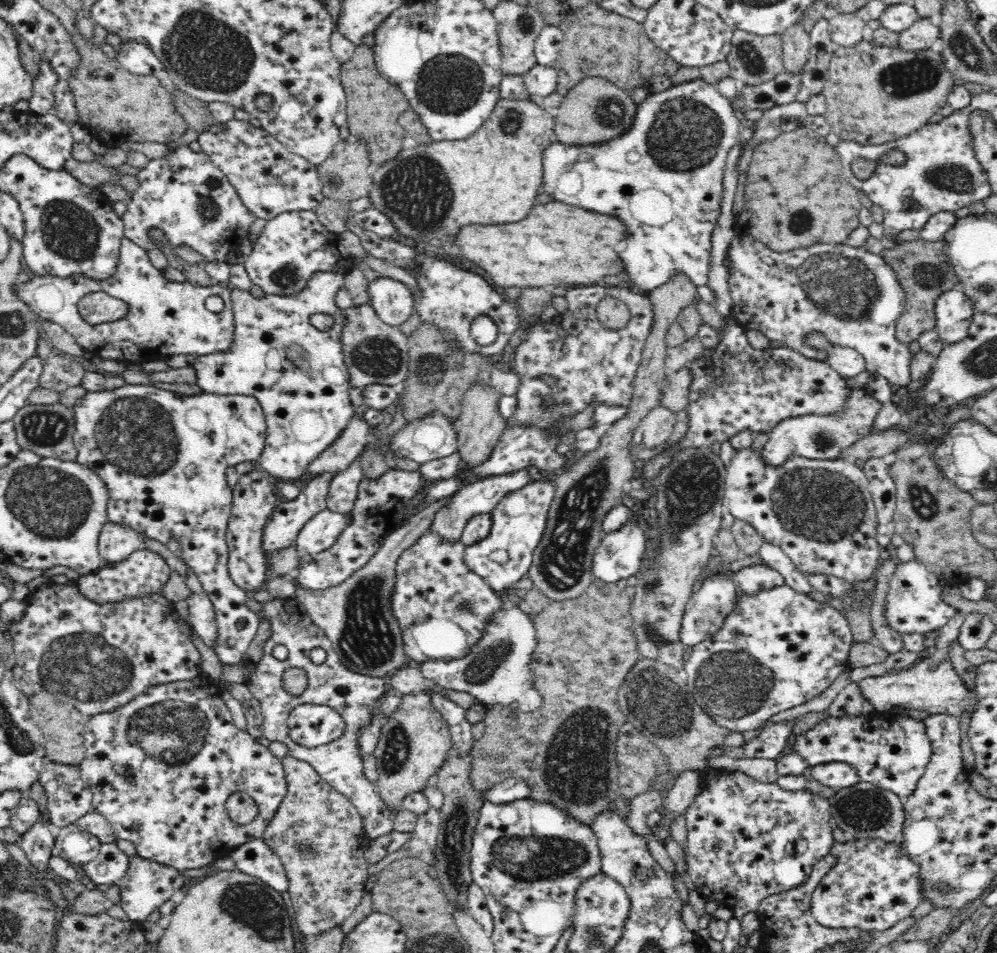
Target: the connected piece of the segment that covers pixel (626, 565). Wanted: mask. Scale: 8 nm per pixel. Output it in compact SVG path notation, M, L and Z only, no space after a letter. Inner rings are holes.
M637 520L626 521L616 532L604 534L593 557L596 580L603 583L617 583L636 575L645 561L646 536Z

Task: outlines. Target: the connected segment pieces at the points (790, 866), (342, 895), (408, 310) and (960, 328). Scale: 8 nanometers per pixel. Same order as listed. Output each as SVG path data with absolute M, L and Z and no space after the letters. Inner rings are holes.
M710 767L706 772L701 771L698 793L684 814L687 873L702 897L716 900L725 913L732 914L740 922L746 912L756 912L766 896L804 884L812 867L830 855L830 848L835 844L830 802L808 789L789 791L778 783L763 783L740 771Z
M286 755L281 758L287 782L287 794L273 819L268 823L262 839L278 855L289 880L288 892L295 910L294 922L306 937L321 935L338 925L356 910L364 896L364 882L369 877L369 864L363 857L369 838L363 829L363 818L348 798L329 785L308 762Z
M388 277L368 283L369 304L382 322L390 326L405 324L414 316L414 295L406 284Z
M960 288L942 292L934 304L936 331L946 344L966 338L974 314L974 305Z

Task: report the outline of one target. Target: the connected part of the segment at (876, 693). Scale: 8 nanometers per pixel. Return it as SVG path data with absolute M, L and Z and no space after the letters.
M959 611L948 620L945 627L939 628L939 635L935 639L937 651L930 654L928 659L919 661L917 665L909 669L898 672L891 672L882 676L870 676L862 679L858 683L864 698L874 706L875 710L887 713L894 708L914 708L933 714L948 714L960 718L964 710L973 710L977 707L975 691L968 689L954 671L948 648L959 634L965 617Z

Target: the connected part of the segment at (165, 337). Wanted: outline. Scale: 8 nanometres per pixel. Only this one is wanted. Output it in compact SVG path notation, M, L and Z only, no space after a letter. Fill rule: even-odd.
M126 237L121 240L116 272L104 280L90 279L86 275L32 275L29 281L18 283L13 289L40 321L50 321L65 328L93 356L103 356L125 365L166 360L174 354L211 355L227 351L233 343L235 326L230 289L219 283L200 287L188 281L174 282L164 277L162 269L156 269L150 263L145 248ZM90 292L105 292L123 300L128 304L127 316L102 324L85 322L78 311L78 300ZM208 296L220 296L224 300L222 312L214 314L204 307Z

